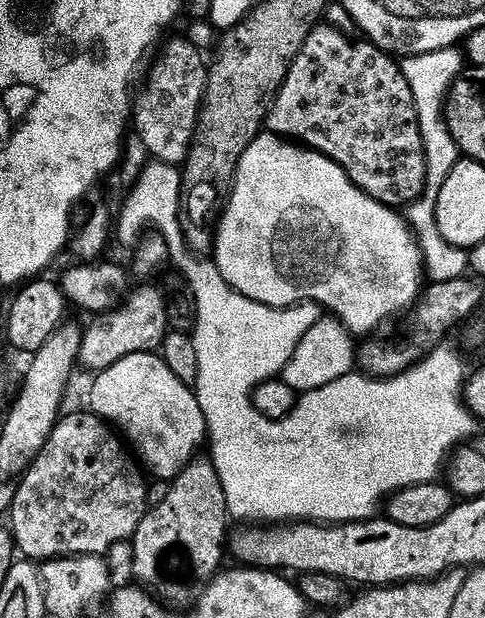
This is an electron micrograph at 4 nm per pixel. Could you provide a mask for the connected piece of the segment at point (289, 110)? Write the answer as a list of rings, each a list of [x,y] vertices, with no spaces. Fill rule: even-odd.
[[[326,21],[319,22],[318,26],[312,29],[312,33],[308,33],[308,37],[304,41],[300,53],[296,53],[296,57],[292,61],[292,65],[280,85],[280,89],[272,101],[270,111],[266,114],[264,127],[269,134],[285,137],[290,141],[297,141],[307,148],[328,156],[332,162],[344,169],[346,176],[361,191],[368,193],[368,197],[380,201],[385,207],[402,209],[422,196],[422,191],[426,188],[426,154],[424,153],[424,141],[420,137],[420,125],[416,117],[416,105],[412,101],[412,89],[408,89],[408,81],[404,81],[404,73],[401,66],[387,52],[380,50],[380,48],[374,46],[373,43],[367,41],[365,38],[357,38],[349,39],[344,32],[337,31],[334,27],[329,27]]]

